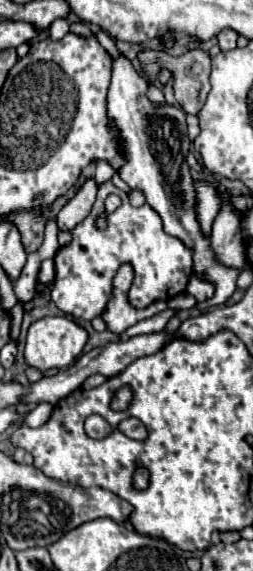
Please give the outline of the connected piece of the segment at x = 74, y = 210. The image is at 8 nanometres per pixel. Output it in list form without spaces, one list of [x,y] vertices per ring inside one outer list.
[[[91,178],[75,192],[75,196],[57,214],[59,230],[73,230],[89,214],[89,208],[93,206],[95,200],[95,192],[97,192],[97,182],[95,178]]]

